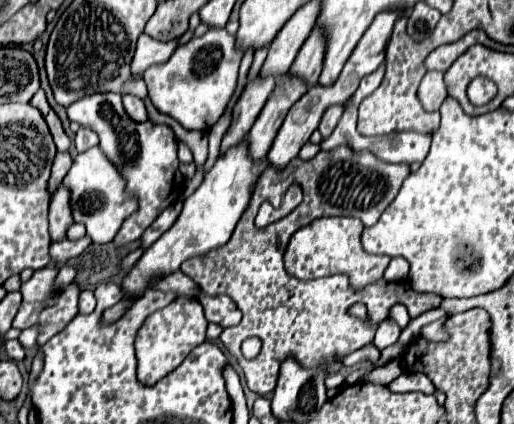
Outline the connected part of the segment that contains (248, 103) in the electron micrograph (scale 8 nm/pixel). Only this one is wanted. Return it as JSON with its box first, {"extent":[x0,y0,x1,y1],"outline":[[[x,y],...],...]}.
{"extent":[219,78,275,156],"outline":[[[257,78],[251,80],[245,88],[245,92],[241,94],[241,98],[237,100],[235,108],[233,108],[233,116],[231,116],[231,126],[227,128],[223,140],[221,140],[221,148],[219,148],[219,156],[225,156],[225,152],[233,146],[237,146],[247,132],[251,130],[251,126],[255,124],[259,112],[263,110],[269,94],[275,88],[275,80],[263,80],[261,84],[257,84]]]}

